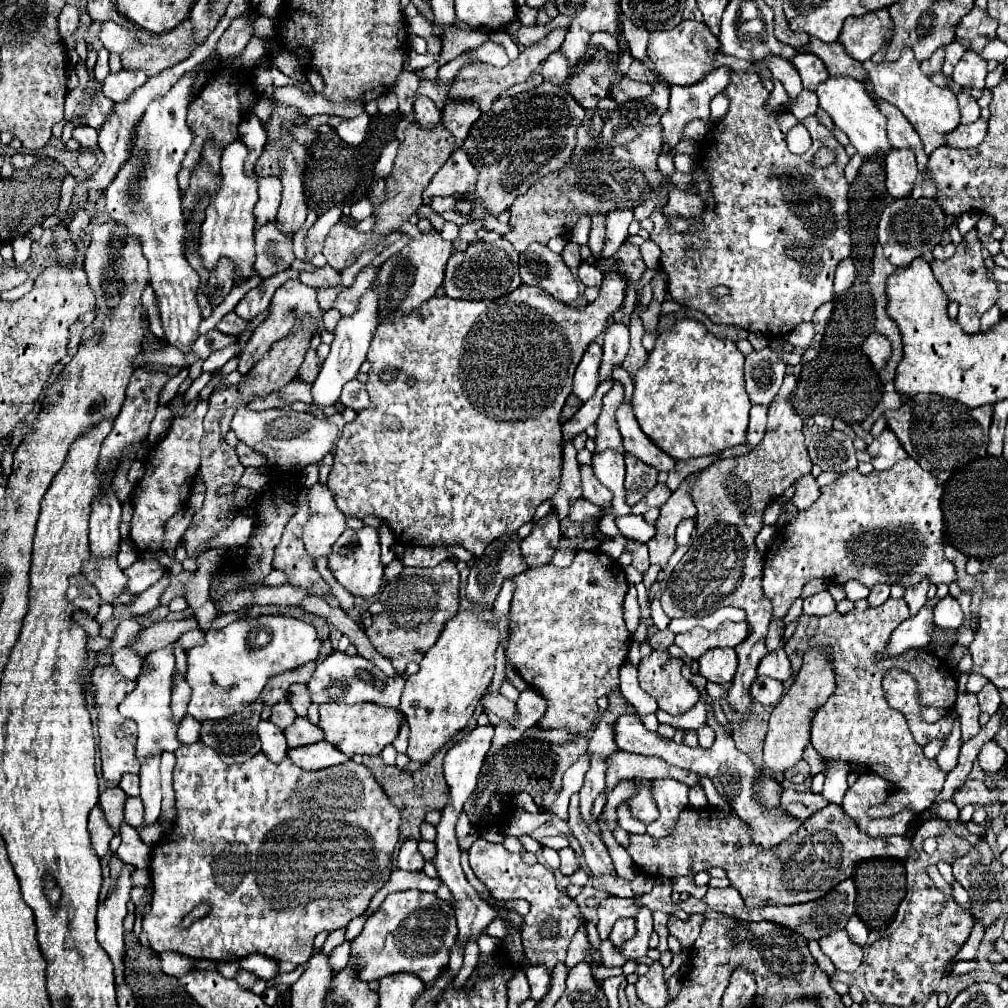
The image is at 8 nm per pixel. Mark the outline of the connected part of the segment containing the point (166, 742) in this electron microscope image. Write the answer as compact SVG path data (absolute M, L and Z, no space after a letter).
M167 645L163 649L157 649L149 653L149 659L143 661L145 675L139 675L137 689L125 697L125 701L119 705L121 715L135 719L139 725L139 741L137 741L137 759L143 763L151 755L161 755L165 751L175 751L183 743L177 739L179 725L173 721L171 713L171 673L175 669L175 657L173 649Z

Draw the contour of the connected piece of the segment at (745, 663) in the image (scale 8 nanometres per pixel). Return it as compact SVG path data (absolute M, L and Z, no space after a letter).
M787 375L773 403L769 405L769 421L765 439L747 455L719 459L703 471L693 473L691 497L697 507L695 517L695 539L689 551L683 555L679 565L673 569L667 587L661 595L661 607L669 617L705 617L717 607L739 607L747 615L751 627L749 639L735 647L739 667L727 701L741 715L749 713L751 699L749 687L757 677L757 665L767 653L765 635L771 621L771 603L763 595L763 553L755 547L755 535L763 527L765 507L779 499L783 491L793 485L799 477L811 473L811 459L805 449L803 421L791 405L791 393L797 385L795 375Z

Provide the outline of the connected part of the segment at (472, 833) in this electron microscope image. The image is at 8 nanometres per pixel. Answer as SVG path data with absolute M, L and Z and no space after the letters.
M464 811L459 815L455 830L461 851L469 850L471 845L479 838L478 831L472 829L472 825Z

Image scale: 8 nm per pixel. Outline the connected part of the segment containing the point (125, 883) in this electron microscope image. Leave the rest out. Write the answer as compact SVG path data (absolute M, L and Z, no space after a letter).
M123 865L119 879L115 883L113 893L99 903L97 909L97 941L109 953L115 965L115 983L123 983L123 959L125 959L125 945L123 945L123 919L127 915L127 901L129 891L133 887L131 875L135 867Z

